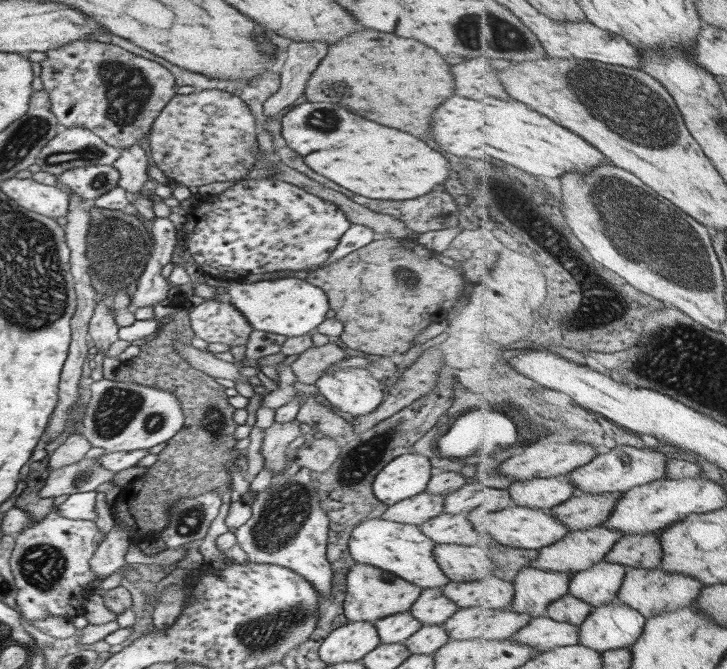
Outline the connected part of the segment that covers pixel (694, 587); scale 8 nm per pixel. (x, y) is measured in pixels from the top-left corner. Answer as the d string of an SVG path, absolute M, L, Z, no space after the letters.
M661 567L655 569L629 568L623 581L618 598L643 613L647 619L659 613L671 611L671 608L683 608L693 604L693 600L701 594L703 582L693 576L683 576L667 571Z

